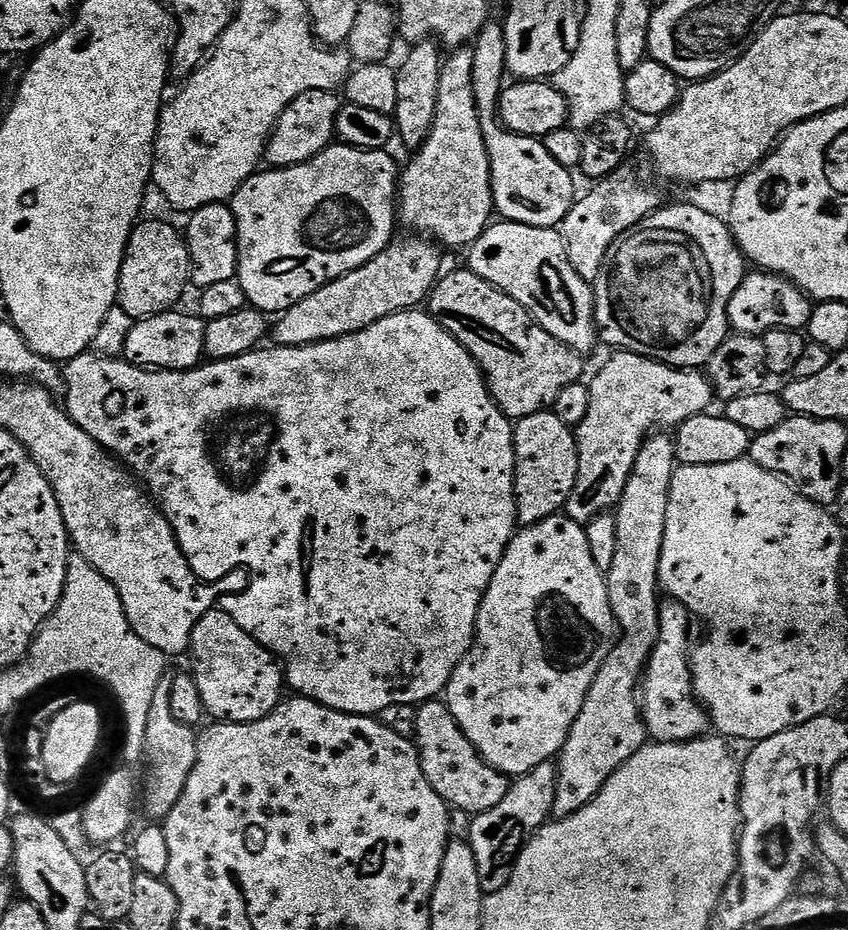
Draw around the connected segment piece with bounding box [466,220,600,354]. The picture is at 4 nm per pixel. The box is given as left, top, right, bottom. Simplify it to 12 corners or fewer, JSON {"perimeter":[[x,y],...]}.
{"perimeter":[[489,223],[478,274],[581,354],[599,343],[595,291],[563,231]]}

